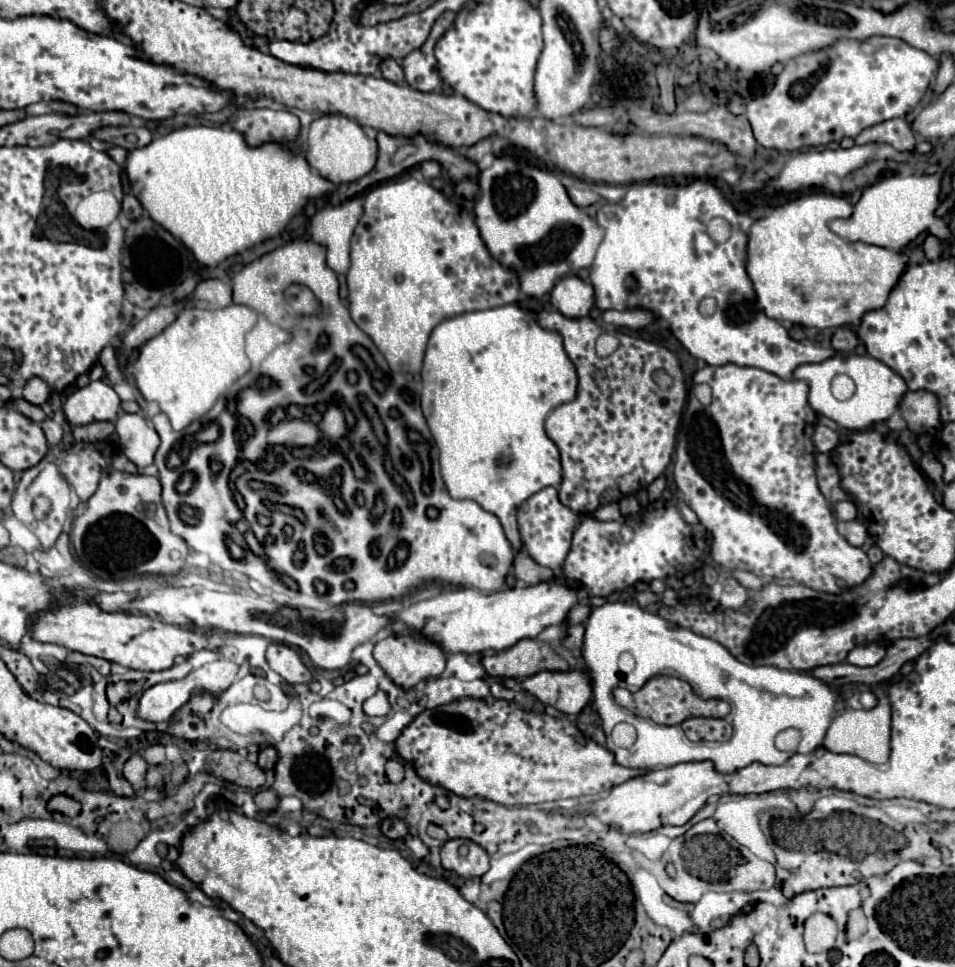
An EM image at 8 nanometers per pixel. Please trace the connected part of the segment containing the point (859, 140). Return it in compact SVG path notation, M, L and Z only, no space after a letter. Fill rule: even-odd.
M891 118L863 130L855 138L855 144L889 144L901 152L901 150L913 150L915 134L907 120Z

